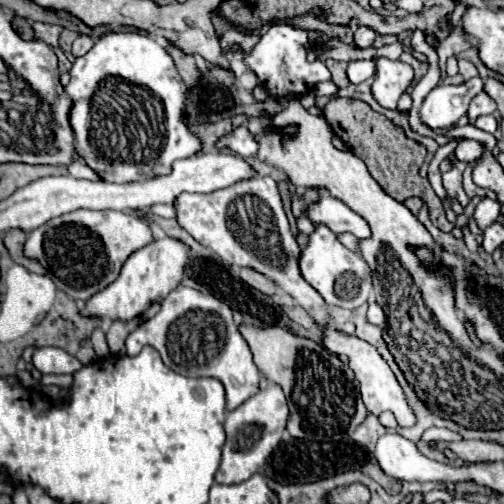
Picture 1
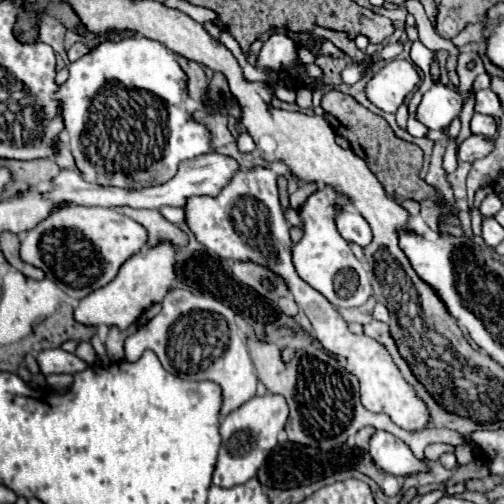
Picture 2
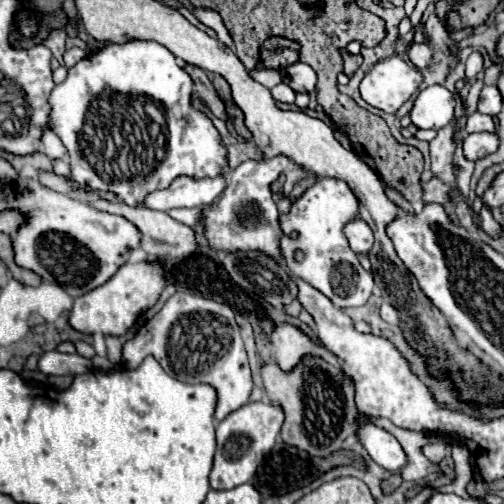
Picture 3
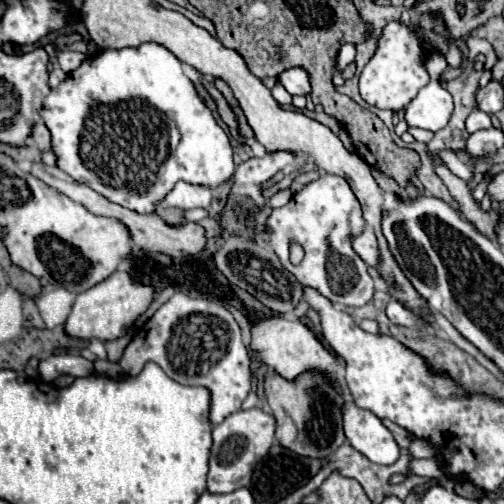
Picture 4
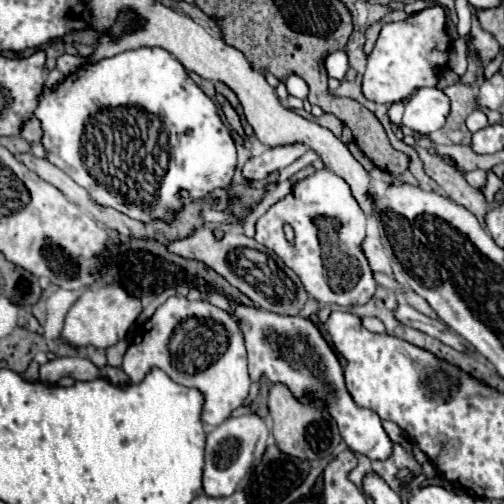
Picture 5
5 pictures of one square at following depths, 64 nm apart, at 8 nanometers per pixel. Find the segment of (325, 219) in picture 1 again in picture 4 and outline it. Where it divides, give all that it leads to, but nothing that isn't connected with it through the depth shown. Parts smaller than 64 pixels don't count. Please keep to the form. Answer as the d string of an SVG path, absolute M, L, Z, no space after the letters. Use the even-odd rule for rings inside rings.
M366 226L366 230L354 238L352 242L354 250L360 254L360 258L372 266L372 268L378 268L380 266L380 250L378 250L378 240L376 240L376 234L372 232L370 226Z

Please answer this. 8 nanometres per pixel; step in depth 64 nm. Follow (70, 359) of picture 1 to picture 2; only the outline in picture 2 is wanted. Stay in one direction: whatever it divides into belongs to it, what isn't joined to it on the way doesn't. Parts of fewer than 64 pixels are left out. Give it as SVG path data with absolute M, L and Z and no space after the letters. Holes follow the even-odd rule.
M62 348L54 350L42 350L38 356L38 366L42 374L76 374L88 368L84 360L80 360L76 354L64 352Z

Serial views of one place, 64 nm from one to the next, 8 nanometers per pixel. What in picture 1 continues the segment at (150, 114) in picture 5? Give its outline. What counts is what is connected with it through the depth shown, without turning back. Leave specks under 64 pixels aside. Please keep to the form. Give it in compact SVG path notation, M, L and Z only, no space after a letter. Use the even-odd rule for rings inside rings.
M120 32L98 38L92 50L72 64L70 82L64 88L72 100L70 126L74 130L76 156L90 166L102 180L132 182L152 176L166 176L180 158L194 156L202 150L202 142L184 124L186 88L180 80L176 64L168 50L148 34Z

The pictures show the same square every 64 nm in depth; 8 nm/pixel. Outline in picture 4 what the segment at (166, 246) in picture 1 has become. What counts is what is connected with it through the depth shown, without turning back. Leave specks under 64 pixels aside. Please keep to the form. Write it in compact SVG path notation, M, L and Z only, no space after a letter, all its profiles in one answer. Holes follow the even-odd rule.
M117 270L102 280L100 284L80 292L76 296L76 302L72 306L72 312L64 324L64 330L68 336L78 338L78 340L100 340L100 342L110 342L116 338L126 336L128 328L134 324L134 320L146 312L146 308L152 302L152 288L138 284L128 270Z

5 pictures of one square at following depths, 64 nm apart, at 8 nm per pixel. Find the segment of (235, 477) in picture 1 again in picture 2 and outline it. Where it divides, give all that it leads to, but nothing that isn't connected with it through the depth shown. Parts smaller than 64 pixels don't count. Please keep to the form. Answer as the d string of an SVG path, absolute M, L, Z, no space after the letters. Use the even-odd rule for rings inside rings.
M264 394L264 396L254 396L246 404L242 404L238 410L230 412L222 422L220 422L220 436L222 436L222 446L218 452L218 462L212 474L212 484L220 488L232 488L238 484L248 482L250 478L256 476L258 468L270 454L270 450L278 442L278 434L284 430L288 418L288 406L282 396L278 394Z

